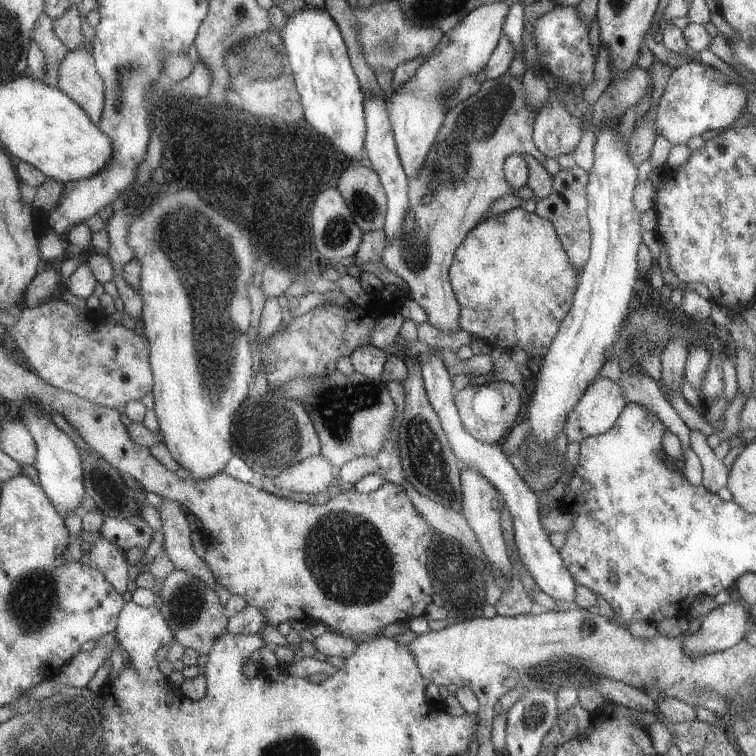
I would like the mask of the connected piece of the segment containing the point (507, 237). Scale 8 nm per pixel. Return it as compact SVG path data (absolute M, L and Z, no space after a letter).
M517 207L507 212L490 216L487 220L482 220L468 233L466 240L459 246L458 252L455 253L455 258L450 268L450 280L459 301L459 323L462 330L466 330L474 339L480 338L488 345L492 344L492 346L504 348L506 352L510 349L509 346L518 343L526 348L533 359L539 360L548 354L552 341L558 336L559 326L562 324L564 317L571 312L571 305L574 303L575 298L574 290L579 284L579 272L576 271L575 266L571 263L567 251L564 250L559 234L555 230L555 225L548 219L540 218L540 215L535 212L525 212L522 207Z

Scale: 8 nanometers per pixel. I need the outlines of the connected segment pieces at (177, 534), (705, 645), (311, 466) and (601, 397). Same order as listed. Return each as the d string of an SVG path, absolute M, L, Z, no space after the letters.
M162 498L159 513L162 520L164 546L175 568L186 570L188 574L200 578L204 586L208 586L208 590L214 590L218 594L216 577L211 570L208 570L207 562L198 557L192 549L192 542L190 542L192 534L188 527L187 515L180 509L180 504Z
M730 599L725 605L711 611L703 618L698 632L684 640L684 654L690 658L702 658L705 654L716 654L728 650L744 639L748 626L748 612L740 600Z
M322 453L308 456L298 464L284 469L274 476L274 484L288 492L318 494L328 491L330 484L337 477L336 466Z
M598 377L567 418L564 434L568 442L580 443L584 438L608 432L626 403L618 381Z

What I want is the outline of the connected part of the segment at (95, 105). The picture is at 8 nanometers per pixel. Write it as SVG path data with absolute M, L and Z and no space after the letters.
M76 48L76 50L66 51L64 64L60 70L59 87L68 94L70 98L75 99L83 109L91 115L92 122L100 122L104 106L106 106L106 83L99 70L94 68L94 58L86 52L86 48Z

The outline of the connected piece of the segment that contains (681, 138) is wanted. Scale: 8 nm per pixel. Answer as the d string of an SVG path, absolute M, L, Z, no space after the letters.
M693 62L675 68L656 110L656 135L678 145L686 144L690 138L700 136L714 126L726 128L746 111L748 93L745 87L714 66Z

